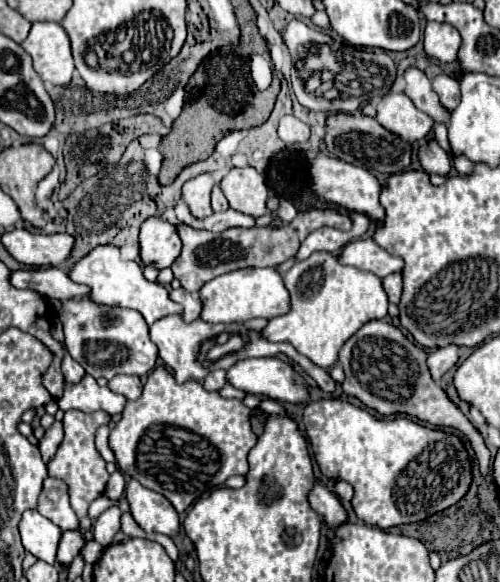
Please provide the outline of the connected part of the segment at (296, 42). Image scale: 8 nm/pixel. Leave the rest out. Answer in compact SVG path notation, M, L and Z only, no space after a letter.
M298 19L288 23L288 27L284 31L284 41L290 47L292 57L298 57L298 51L302 51L302 47L306 47L306 43L330 43L326 33L322 33L320 29L312 29Z

